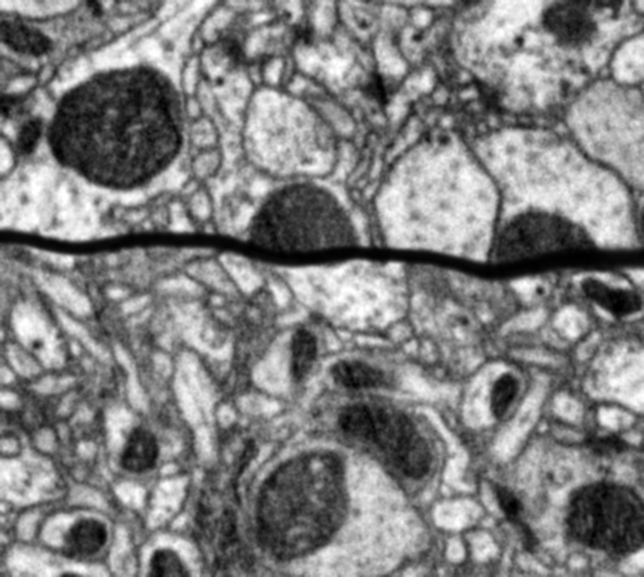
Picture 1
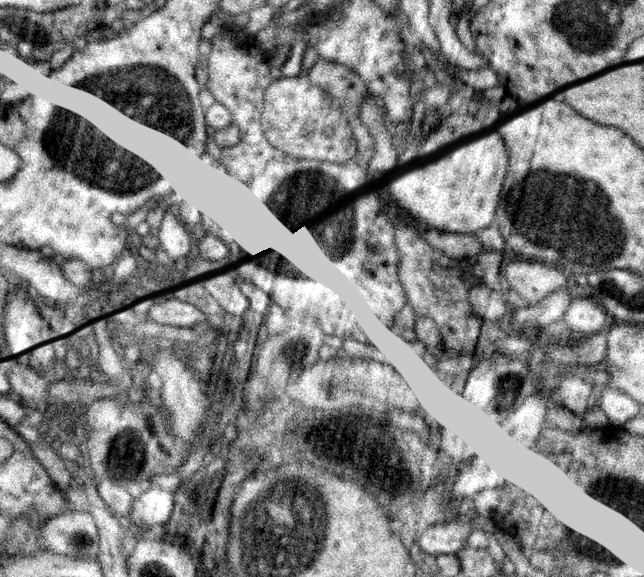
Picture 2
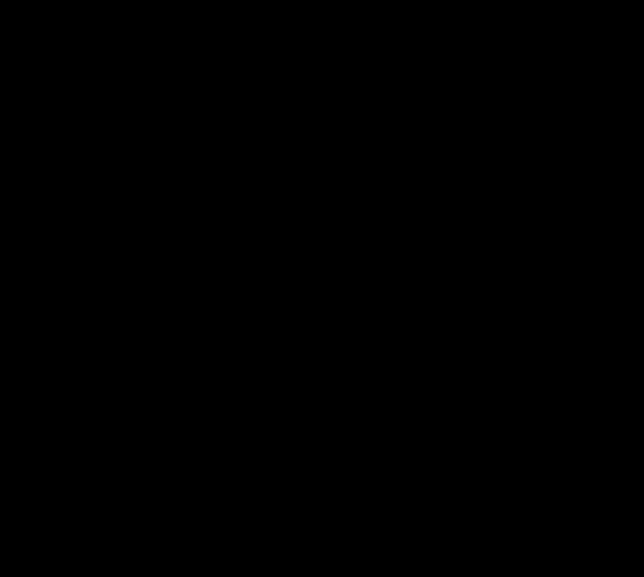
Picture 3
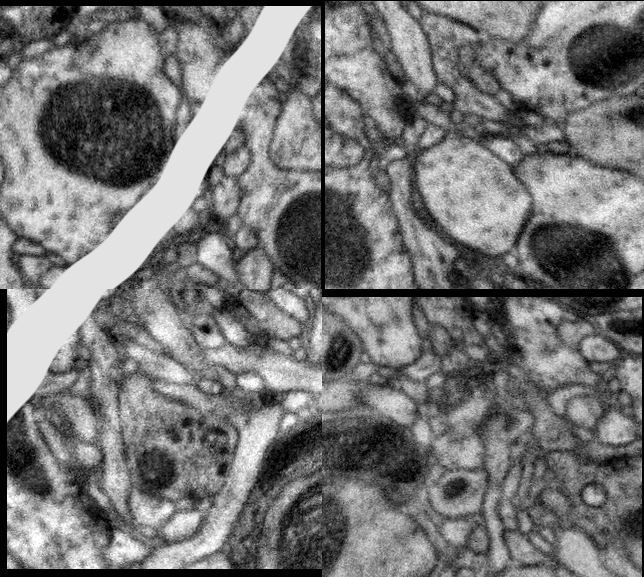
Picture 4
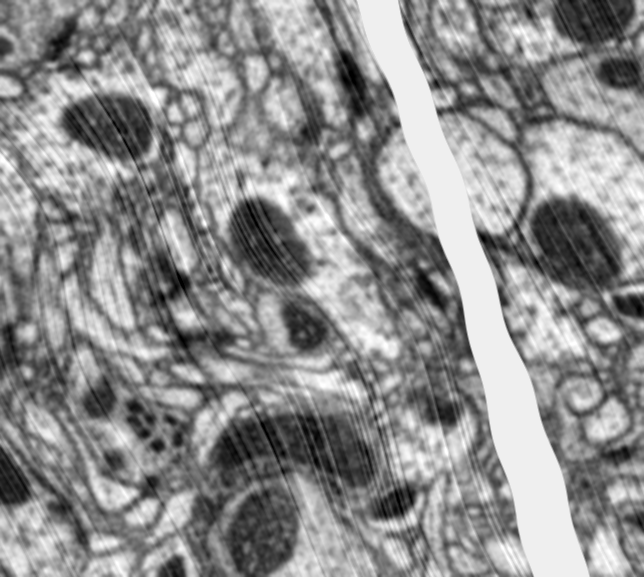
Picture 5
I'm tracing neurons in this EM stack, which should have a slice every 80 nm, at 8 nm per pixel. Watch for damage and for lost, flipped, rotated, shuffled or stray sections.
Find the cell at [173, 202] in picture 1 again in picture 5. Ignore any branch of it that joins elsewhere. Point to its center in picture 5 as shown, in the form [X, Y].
[182, 254]

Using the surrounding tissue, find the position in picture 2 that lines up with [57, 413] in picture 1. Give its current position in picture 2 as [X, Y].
[46, 423]

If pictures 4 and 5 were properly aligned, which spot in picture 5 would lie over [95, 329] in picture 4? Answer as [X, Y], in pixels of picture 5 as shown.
[56, 306]

